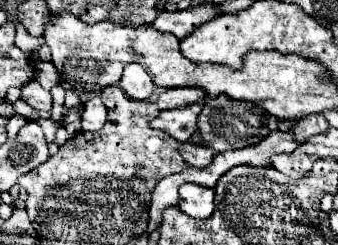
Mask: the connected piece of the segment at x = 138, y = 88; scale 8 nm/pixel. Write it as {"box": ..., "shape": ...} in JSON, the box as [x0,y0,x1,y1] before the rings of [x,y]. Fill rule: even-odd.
{"box":[119,69,155,99],"shape":[[[125,69],[123,77],[119,81],[119,87],[131,97],[131,99],[149,99],[153,95],[155,83],[151,81],[147,71],[137,71],[137,69]]]}

